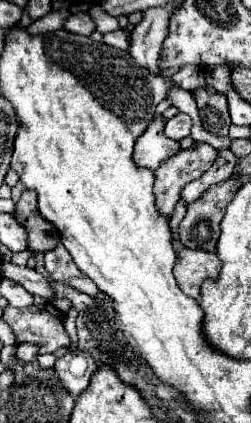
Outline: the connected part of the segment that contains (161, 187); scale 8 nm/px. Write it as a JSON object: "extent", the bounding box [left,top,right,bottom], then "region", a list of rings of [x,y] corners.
{"extent":[154,143,216,215],"region":[[[194,143],[190,149],[178,151],[174,157],[162,161],[154,171],[156,183],[156,207],[162,215],[172,215],[174,205],[180,199],[180,191],[186,183],[198,179],[210,169],[216,159],[216,149],[208,143]]]}

